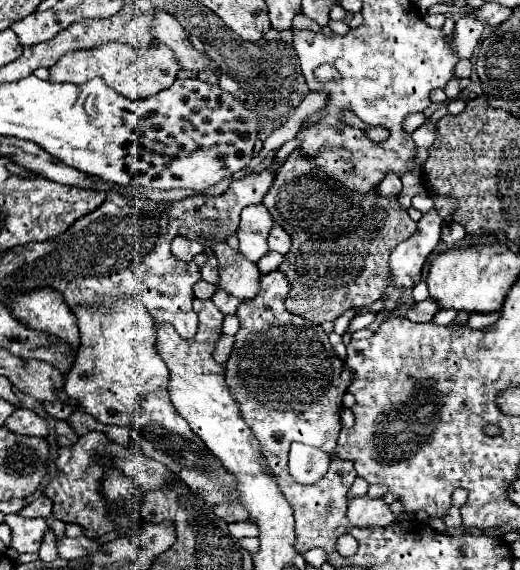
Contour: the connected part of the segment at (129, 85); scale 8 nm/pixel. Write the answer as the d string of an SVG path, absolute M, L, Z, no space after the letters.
M104 44L94 50L76 50L70 54L64 54L52 68L50 68L50 82L72 82L72 84L84 84L92 78L102 78L106 86L110 86L114 92L130 98L150 98L162 90L166 90L174 80L176 72L180 70L178 62L172 56L172 50L164 44L158 44L154 48L146 50L134 50L126 44Z

